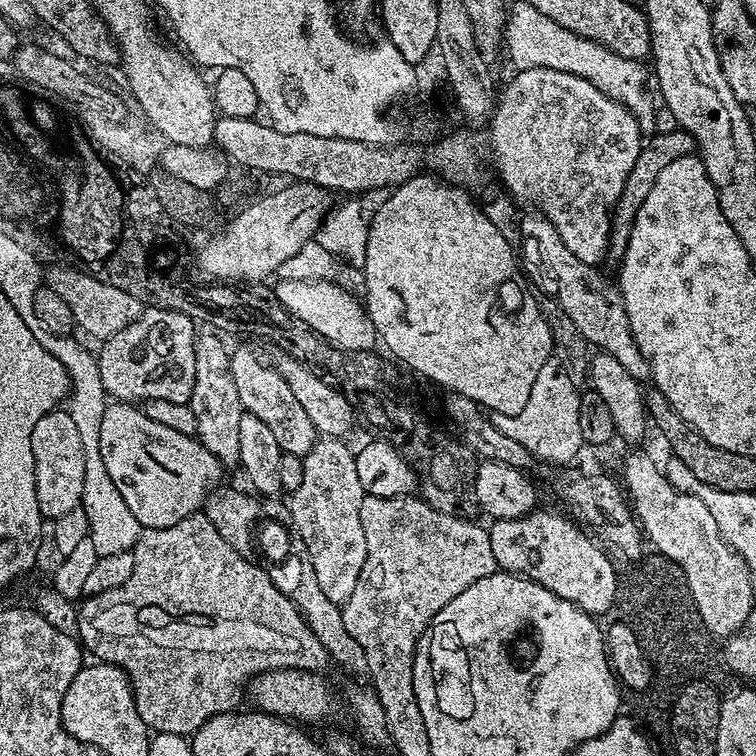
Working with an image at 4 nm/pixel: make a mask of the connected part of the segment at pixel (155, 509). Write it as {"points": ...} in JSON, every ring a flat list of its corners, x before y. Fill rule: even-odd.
{"points":[[109,403,102,414,102,431,98,433,98,438,106,471,110,473,114,486,118,486,118,494,122,494,126,506,130,506,130,514,138,518,141,529,174,526,174,522,182,522,182,518,197,515,213,489,221,483,222,465,196,436,178,434,178,430,169,430,154,422,154,418,146,418,144,411,135,403]]}

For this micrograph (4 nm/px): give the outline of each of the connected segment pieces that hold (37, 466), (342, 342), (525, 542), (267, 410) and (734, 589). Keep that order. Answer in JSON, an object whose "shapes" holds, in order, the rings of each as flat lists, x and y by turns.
{"shapes":[[[66,410,47,412,38,418,38,426,34,426,30,446,34,450,34,486,38,494,38,510,45,521,53,522,64,514,80,507,82,498,82,478,86,478,86,454,82,454,82,434,78,434,78,426,74,426,74,418]],[[277,279,275,283,274,291,278,302,282,302,282,306,290,310,290,314,302,318,306,326,314,329,335,348,347,352,370,352,377,347,375,344,378,344,378,337,374,322,368,317,363,303,353,293,325,280]],[[533,510,522,518,491,521,488,533,497,569,538,582,538,586,546,586,546,590,574,602,582,611,603,617,615,602,616,574,610,559,575,519,540,511]],[[232,348,229,358,230,374,238,386,238,395,244,412,258,417,270,429,278,442,281,452,289,452,304,457,315,446,318,433,314,422,306,415,306,410,286,386,286,378,282,378,279,367,267,364,252,348]],[[634,450,625,458,622,484,631,505,636,508,640,506,638,514,644,519,650,538,687,568,688,579,704,618,710,620,710,626,716,628,716,632,730,632,754,605,750,570,743,557,722,538,704,502,690,494,676,492,663,471,654,466,640,450]]]}

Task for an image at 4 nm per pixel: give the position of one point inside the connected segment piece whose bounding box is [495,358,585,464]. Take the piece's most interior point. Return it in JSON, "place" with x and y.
{"place":[548,427]}

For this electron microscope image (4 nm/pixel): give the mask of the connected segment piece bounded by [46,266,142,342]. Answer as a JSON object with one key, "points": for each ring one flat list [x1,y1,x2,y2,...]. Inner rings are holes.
{"points":[[63,267,46,272,46,284,54,290,54,294,58,294,58,298,62,298,62,302,66,302,66,306,70,306,79,331,84,331,88,336,97,336,97,341,103,342,139,318,142,311,140,297,127,287,119,289,100,282,98,278,80,271,79,268]]}

